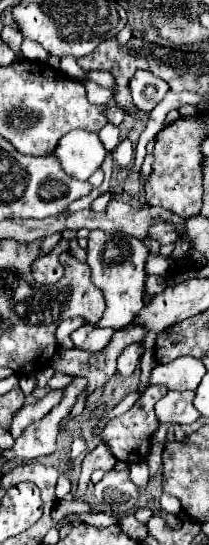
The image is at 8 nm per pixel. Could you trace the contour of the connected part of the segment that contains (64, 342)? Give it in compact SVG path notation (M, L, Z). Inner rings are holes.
M81 317L61 321L56 330L56 338L59 347L65 349L73 348L70 335L74 330L81 327L83 322L85 322L85 320Z

